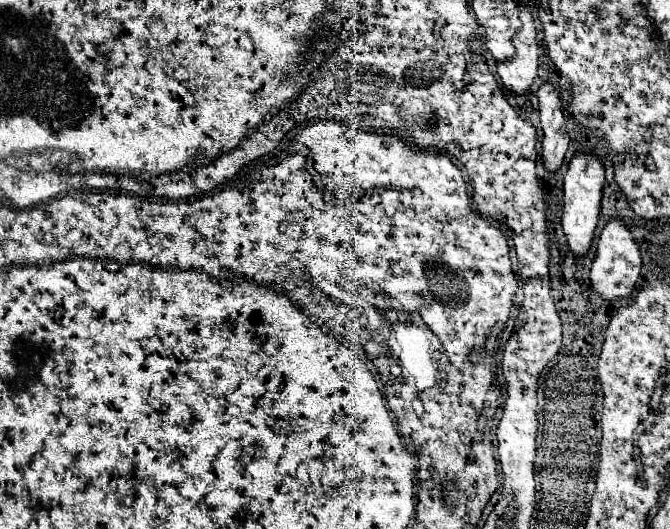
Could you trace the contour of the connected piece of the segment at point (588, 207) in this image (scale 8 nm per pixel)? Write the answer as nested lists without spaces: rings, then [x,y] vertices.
[[[576,154],[568,164],[564,176],[564,212],[562,212],[562,232],[566,234],[568,248],[574,256],[586,256],[592,244],[592,236],[600,216],[600,200],[604,186],[604,166],[592,154]]]

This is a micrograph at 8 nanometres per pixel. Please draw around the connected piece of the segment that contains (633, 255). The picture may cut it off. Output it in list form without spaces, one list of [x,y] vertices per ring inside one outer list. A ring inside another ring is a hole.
[[[618,218],[608,220],[606,228],[602,230],[602,234],[598,238],[596,258],[594,258],[594,264],[590,268],[590,286],[592,286],[592,290],[598,292],[606,300],[630,298],[630,294],[634,290],[634,284],[636,284],[638,276],[640,276],[640,268],[642,268],[640,248],[632,240],[630,230],[626,228],[626,224],[622,220],[618,220]]]

